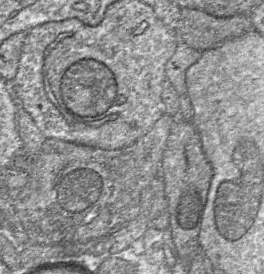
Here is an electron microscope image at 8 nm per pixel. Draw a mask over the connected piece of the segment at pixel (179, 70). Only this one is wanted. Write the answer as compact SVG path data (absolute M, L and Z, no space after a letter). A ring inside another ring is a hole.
M178 41L175 53L165 66L165 75L179 96L187 95L186 71L201 55L201 52L188 47L183 41Z

